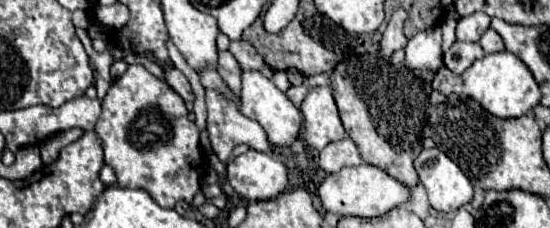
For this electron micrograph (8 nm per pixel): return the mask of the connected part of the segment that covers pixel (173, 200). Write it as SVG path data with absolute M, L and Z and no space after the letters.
M131 64L125 74L111 84L101 104L101 118L95 124L95 134L101 138L103 162L117 174L117 186L141 188L163 208L175 208L179 200L191 202L201 188L207 162L203 160L199 144L199 128L189 120L189 110L185 108L183 98L165 82L155 78L145 66Z

